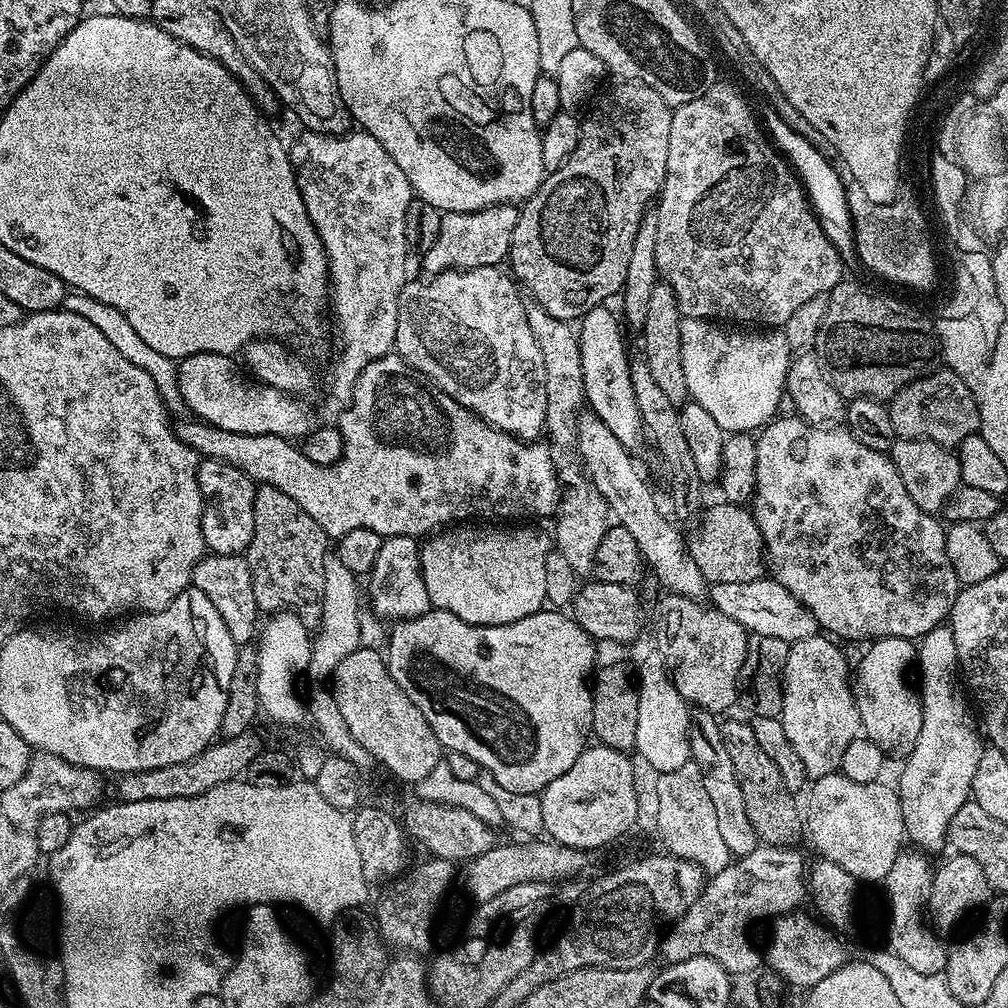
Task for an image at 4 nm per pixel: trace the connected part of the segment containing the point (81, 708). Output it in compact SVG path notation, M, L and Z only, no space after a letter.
M191 586L182 590L182 594L178 594L178 598L174 598L174 602L170 602L170 606L166 606L157 612L133 615L121 624L124 624L121 628L112 628L109 632L96 632L93 636L83 636L80 632L59 632L56 628L32 628L33 626L25 626L19 632L13 634L7 640L6 645L8 648L12 648L12 668L20 668L20 700L32 700L32 716L36 716L36 732L52 732L52 748L56 748L56 756L60 756L71 764L77 764L83 768L94 768L101 774L109 774L108 772L123 774L126 772L141 772L142 770L158 770L158 766L174 766L177 762L190 762L190 758L202 754L202 750L209 748L220 736L222 713L226 710L228 687L230 686L230 678L234 674L234 662L236 661L238 646L234 642L234 638L230 638L230 630L226 630L226 622L222 622L222 614L218 614L218 610L214 610L214 602L210 602L210 598L206 598L206 594L202 594L202 590Z

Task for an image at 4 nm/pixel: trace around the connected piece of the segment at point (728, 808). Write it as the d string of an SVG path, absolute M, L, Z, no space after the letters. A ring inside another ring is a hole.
M697 711L694 716L694 726L688 729L688 741L692 760L702 774L702 786L706 786L706 794L710 797L710 803L714 805L718 830L726 841L726 850L733 857L739 858L757 848L758 839L746 815L741 787L738 786L738 781L734 776L734 765L730 762L729 753L720 740L720 728L721 721L713 713Z

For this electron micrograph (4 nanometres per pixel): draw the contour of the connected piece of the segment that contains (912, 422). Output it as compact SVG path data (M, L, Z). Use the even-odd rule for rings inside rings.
M936 368L922 379L908 383L889 401L888 413L899 439L928 440L947 449L959 447L968 436L979 431L977 404L969 400L963 377L945 368Z

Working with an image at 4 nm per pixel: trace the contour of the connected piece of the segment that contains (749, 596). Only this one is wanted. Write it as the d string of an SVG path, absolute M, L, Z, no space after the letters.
M761 578L754 582L722 582L710 588L710 604L716 611L726 614L726 618L734 618L738 626L742 626L753 636L766 634L770 638L782 638L789 642L810 638L817 635L818 625L814 614L798 602L784 586L771 578Z

